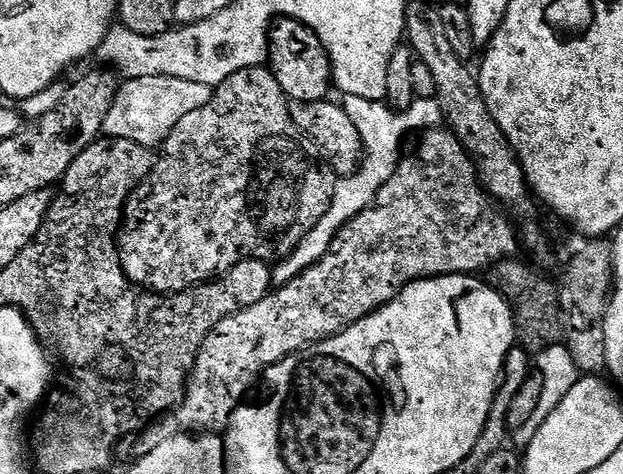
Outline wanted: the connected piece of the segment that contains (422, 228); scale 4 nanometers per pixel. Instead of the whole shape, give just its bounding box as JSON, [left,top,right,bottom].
[135,129,517,456]

